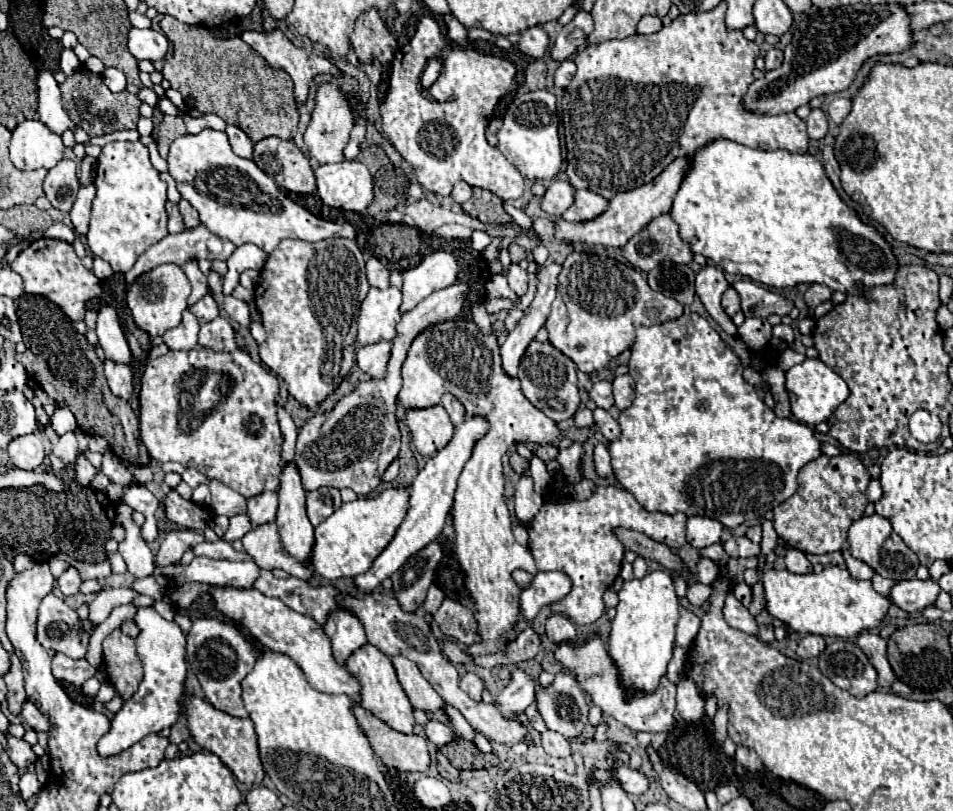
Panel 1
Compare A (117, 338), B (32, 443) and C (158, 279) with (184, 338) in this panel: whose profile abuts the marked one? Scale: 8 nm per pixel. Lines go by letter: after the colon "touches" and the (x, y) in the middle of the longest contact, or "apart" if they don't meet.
A: apart
B: apart
C: touches (175, 325)

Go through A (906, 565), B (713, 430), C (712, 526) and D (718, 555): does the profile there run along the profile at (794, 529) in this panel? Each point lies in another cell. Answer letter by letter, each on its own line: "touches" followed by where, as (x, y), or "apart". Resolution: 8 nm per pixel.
A: touches (848, 530)
B: touches (796, 482)
C: apart
D: apart

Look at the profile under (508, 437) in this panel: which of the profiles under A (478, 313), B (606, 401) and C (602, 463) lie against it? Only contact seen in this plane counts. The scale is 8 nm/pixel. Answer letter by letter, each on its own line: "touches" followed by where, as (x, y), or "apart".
A: touches (478, 328)
B: apart
C: apart

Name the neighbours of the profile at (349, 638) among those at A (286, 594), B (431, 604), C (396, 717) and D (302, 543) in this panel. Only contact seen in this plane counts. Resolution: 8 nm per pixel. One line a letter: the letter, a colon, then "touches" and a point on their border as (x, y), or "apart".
A: touches (328, 615)
B: apart
C: touches (354, 651)
D: apart

